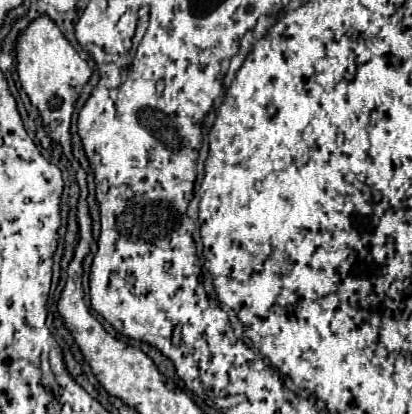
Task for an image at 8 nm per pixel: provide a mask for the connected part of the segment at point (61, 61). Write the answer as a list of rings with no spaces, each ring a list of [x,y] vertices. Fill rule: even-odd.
[[[47,16],[33,20],[17,40],[17,72],[23,90],[31,98],[31,104],[37,106],[47,134],[57,140],[67,158],[71,156],[71,116],[75,112],[75,102],[89,82],[93,70],[89,64],[75,52],[63,32]]]

